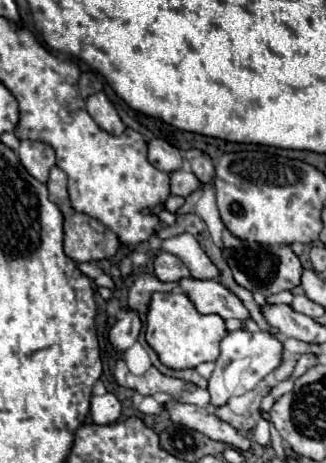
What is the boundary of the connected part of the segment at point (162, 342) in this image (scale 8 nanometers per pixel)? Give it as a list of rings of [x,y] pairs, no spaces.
[[[155,293],[147,313],[147,343],[155,349],[161,363],[171,369],[191,369],[219,357],[219,341],[227,335],[219,315],[201,315],[183,293]]]

